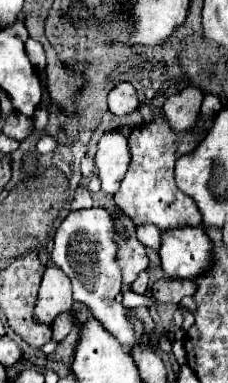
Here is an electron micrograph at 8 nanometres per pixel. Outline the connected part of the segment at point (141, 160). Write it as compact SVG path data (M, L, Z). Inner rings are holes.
M164 116L156 118L144 128L136 128L130 138L130 164L128 172L120 184L120 190L114 194L116 206L132 218L136 226L142 224L154 224L160 232L184 228L184 226L200 226L202 216L194 204L194 200L178 190L174 184L174 160L182 154L188 154L196 148L200 138L194 136L194 132L186 132L182 136L174 134L170 126L166 124Z

